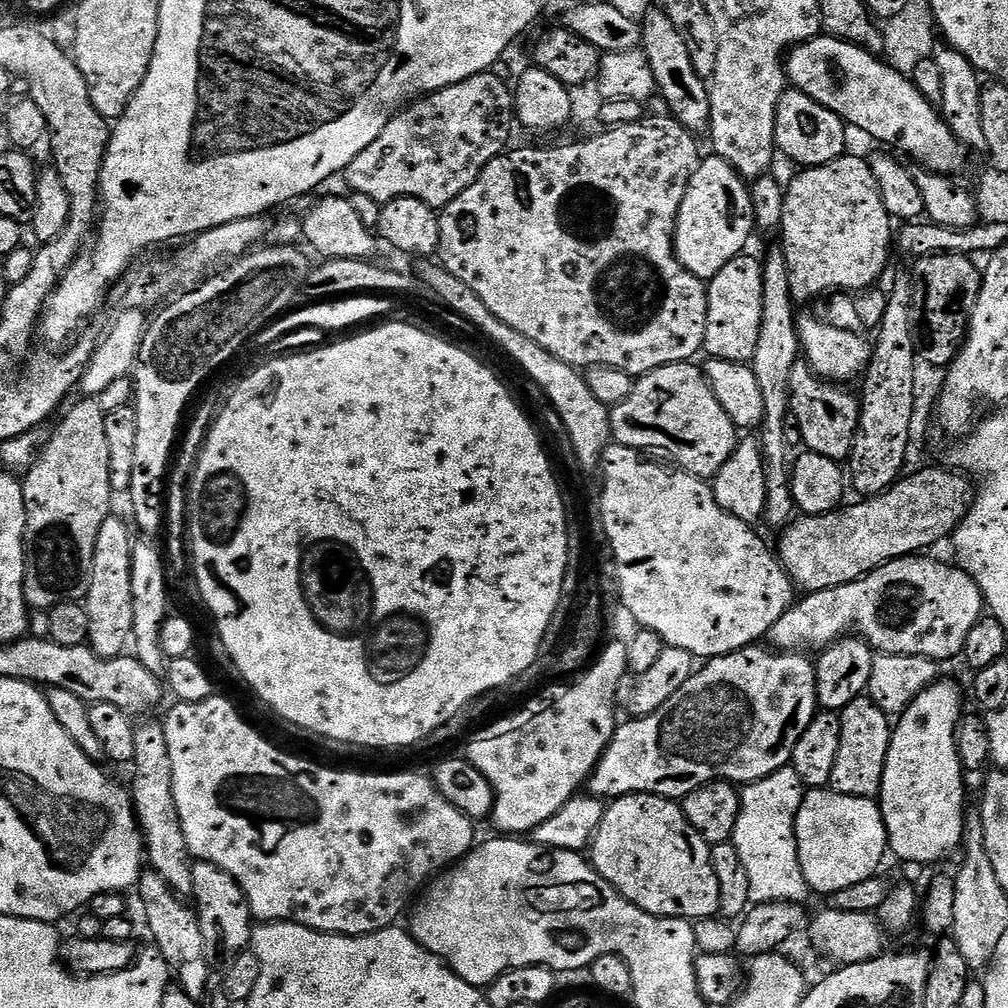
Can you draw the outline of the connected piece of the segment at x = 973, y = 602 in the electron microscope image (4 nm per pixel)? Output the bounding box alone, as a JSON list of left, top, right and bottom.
[767,554,986,662]

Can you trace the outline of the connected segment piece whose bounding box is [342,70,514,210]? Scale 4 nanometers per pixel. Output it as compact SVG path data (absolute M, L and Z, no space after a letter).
M492 70L479 72L474 78L430 92L400 109L386 130L382 130L382 134L378 134L378 138L374 138L374 142L370 142L370 146L366 146L366 150L362 150L362 154L344 169L342 180L349 184L352 192L366 194L366 198L374 198L374 202L380 205L394 198L418 198L431 208L443 210L479 178L481 170L491 160L505 155L509 147L512 124L514 126L514 92L510 84L508 86L496 74Z

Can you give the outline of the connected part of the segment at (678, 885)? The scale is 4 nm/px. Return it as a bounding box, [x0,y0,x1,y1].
[590,794,720,922]

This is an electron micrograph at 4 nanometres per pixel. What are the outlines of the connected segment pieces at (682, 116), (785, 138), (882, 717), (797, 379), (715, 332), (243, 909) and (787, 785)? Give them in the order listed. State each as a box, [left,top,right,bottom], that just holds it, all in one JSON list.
[[641,7,710,133],[774,87,849,169],[831,695,893,800],[790,359,860,462],[705,254,762,364],[192,862,254,974],[731,766,810,905]]

